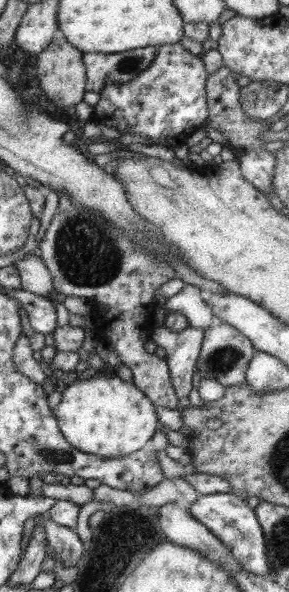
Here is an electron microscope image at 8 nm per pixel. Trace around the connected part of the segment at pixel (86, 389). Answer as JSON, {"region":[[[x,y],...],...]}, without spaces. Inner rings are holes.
{"region":[[[116,372],[102,373],[91,379],[71,379],[66,387],[62,387],[63,397],[56,409],[56,418],[59,422],[61,433],[75,449],[80,449],[91,455],[101,456],[103,459],[132,455],[141,451],[143,446],[153,438],[157,432],[159,417],[155,413],[155,406],[141,389],[123,381]]]}

